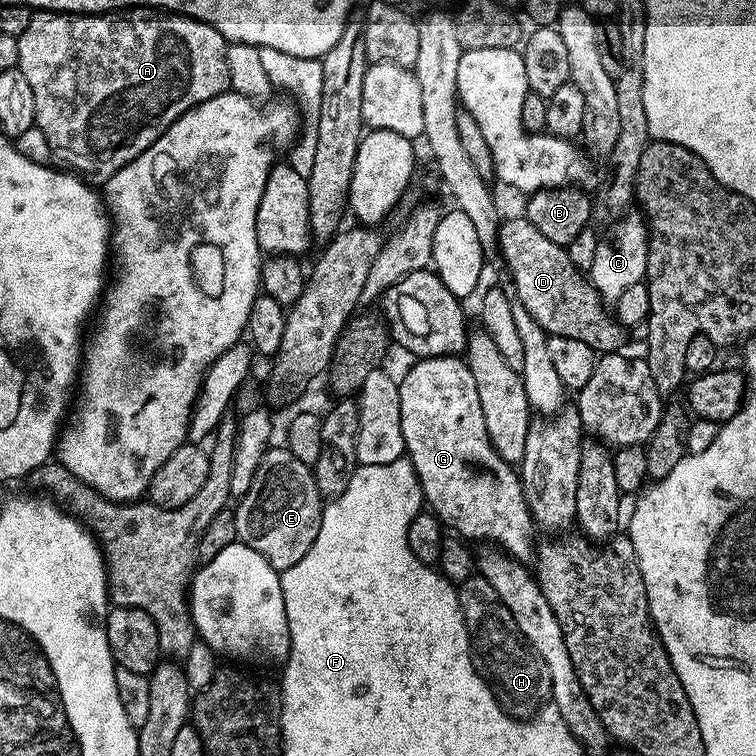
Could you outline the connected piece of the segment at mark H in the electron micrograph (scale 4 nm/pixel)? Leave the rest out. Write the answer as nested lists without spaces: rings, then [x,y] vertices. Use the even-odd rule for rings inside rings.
[[[474,574],[459,585],[458,591],[476,671],[487,682],[496,695],[496,701],[509,716],[535,716],[545,707],[552,694],[550,670],[546,670],[546,662],[542,662],[540,655],[524,643],[510,610],[502,602],[502,598],[498,598],[498,590],[494,590],[494,586],[490,586],[484,576]]]

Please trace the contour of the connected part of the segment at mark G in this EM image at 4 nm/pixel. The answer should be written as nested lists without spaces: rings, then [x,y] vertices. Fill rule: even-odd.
[[[459,355],[455,356],[425,356],[415,361],[416,365],[405,374],[404,380],[399,381],[400,386],[400,421],[402,422],[402,438],[404,451],[409,462],[414,466],[416,476],[420,479],[420,489],[424,492],[427,507],[435,512],[437,518],[445,529],[451,530],[455,535],[465,541],[493,540],[493,545],[499,546],[511,559],[517,562],[531,561],[534,556],[534,543],[531,536],[534,533],[534,521],[528,513],[528,503],[524,497],[524,485],[521,484],[517,469],[507,464],[492,448],[490,438],[486,434],[486,418],[482,418],[482,402],[478,402],[478,386],[474,382],[474,374],[470,374],[467,363]]]

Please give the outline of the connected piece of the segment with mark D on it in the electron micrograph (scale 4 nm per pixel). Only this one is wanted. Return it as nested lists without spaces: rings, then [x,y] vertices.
[[[526,218],[520,220],[505,219],[500,225],[499,254],[504,264],[508,263],[508,272],[512,275],[512,284],[516,287],[514,296],[529,311],[531,318],[548,336],[562,338],[578,338],[578,342],[586,342],[600,354],[612,354],[624,340],[625,329],[614,319],[613,313],[606,309],[596,288],[583,271],[577,269],[568,257],[568,249],[563,244],[550,242],[546,234],[541,234]]]

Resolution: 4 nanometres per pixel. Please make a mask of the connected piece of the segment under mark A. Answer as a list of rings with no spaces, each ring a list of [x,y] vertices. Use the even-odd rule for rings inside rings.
[[[143,6],[103,14],[36,10],[30,27],[16,41],[16,67],[34,90],[35,127],[46,134],[52,160],[96,186],[134,162],[186,110],[232,87],[230,66],[226,66],[228,44],[223,34],[179,12]]]

